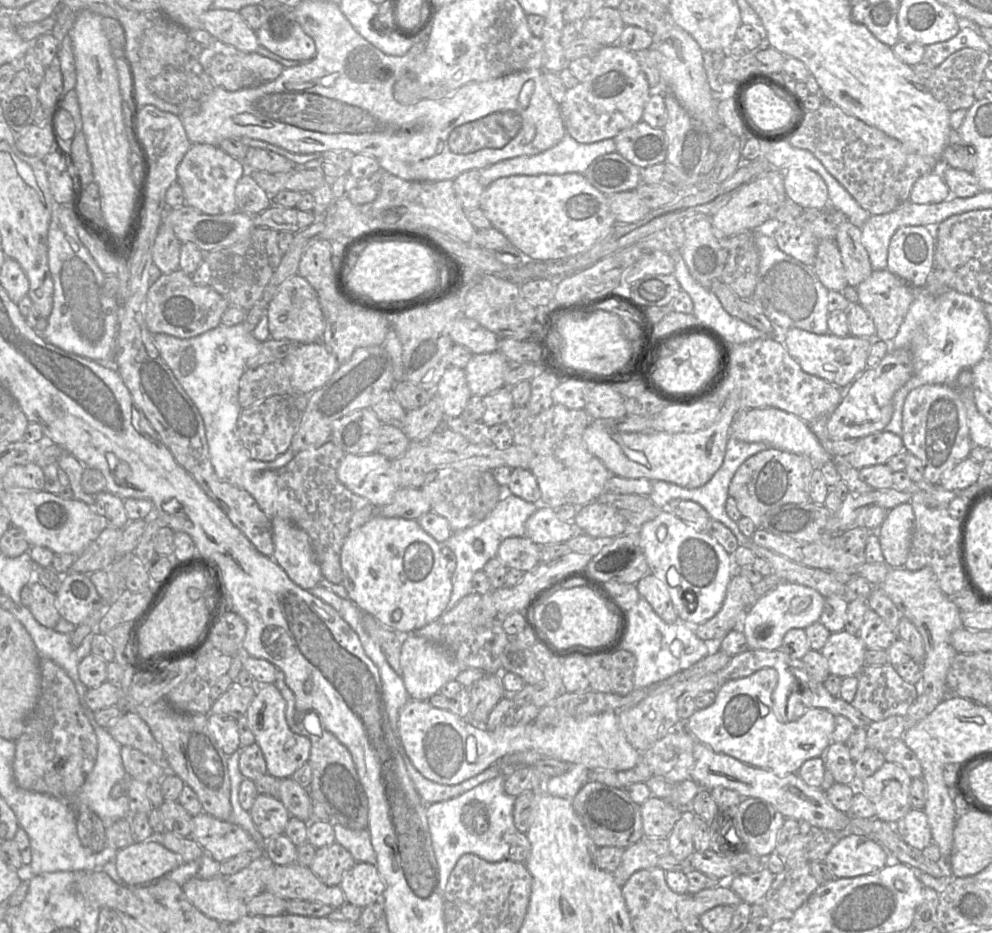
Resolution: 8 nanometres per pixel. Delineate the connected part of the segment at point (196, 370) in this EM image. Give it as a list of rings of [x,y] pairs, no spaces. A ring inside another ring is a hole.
[[[267,312],[263,313],[252,333],[247,330],[244,321],[230,327],[220,324],[188,339],[152,334],[153,344],[160,357],[171,369],[203,419],[210,461],[217,477],[247,491],[265,515],[272,519],[276,515],[278,471],[286,466],[296,453],[288,449],[270,462],[252,459],[250,452],[242,444],[237,429],[237,420],[242,410],[238,401],[240,378],[246,371],[248,359],[254,357],[259,352],[261,343],[268,339],[270,333]]]

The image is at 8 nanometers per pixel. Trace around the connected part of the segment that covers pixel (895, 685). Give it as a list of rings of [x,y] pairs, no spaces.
[[[891,664],[865,665],[855,676],[858,679],[858,687],[851,705],[871,722],[891,716],[905,717],[919,695],[919,686],[904,681]]]

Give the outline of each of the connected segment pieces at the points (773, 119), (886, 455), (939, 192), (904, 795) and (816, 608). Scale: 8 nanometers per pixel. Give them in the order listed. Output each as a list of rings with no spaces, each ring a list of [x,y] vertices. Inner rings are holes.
[[[762,83],[746,88],[743,103],[753,123],[762,131],[782,128],[791,117],[790,105]]]
[[[877,432],[857,440],[854,452],[845,457],[833,457],[844,459],[856,469],[877,464],[886,464],[891,457],[904,451],[902,437],[892,432]]]
[[[939,171],[921,176],[914,183],[909,200],[916,204],[939,203],[952,196]]]
[[[886,761],[857,787],[873,803],[878,819],[895,824],[912,809],[909,802],[911,782],[912,778],[902,766]]]
[[[780,582],[773,590],[759,597],[755,604],[748,610],[740,624],[750,649],[777,650],[781,649],[785,634],[792,628],[806,629],[811,624],[820,620],[825,597],[813,588],[793,583]],[[808,596],[811,598],[811,605],[800,614],[793,614],[790,605],[794,598]]]

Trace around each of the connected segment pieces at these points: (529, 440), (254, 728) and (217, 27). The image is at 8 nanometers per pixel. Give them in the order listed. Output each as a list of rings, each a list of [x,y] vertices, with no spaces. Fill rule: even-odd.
[[[553,404],[538,414],[533,414],[526,406],[512,409],[505,424],[512,431],[514,444],[528,446],[533,451],[528,469],[537,479],[541,504],[553,509],[564,504],[582,507],[605,492],[611,473],[586,449],[583,440],[583,433],[591,421],[585,409],[570,409],[561,404]]]
[[[275,684],[257,686],[256,695],[250,702],[246,716],[255,743],[261,748],[266,760],[267,773],[277,779],[290,778],[310,756],[311,741],[294,733],[286,721],[286,702]]]
[[[210,8],[200,16],[201,27],[214,39],[244,52],[256,52],[260,46],[254,31],[238,11]]]

